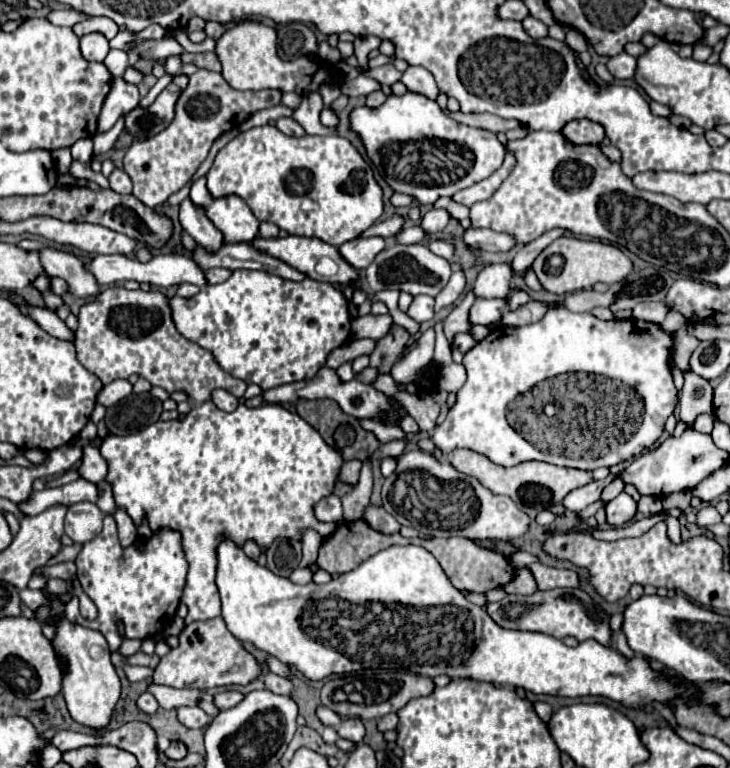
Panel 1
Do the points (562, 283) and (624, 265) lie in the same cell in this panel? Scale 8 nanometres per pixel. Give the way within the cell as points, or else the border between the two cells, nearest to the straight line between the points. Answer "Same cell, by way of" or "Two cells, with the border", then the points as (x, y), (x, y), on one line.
Same cell, by way of (593, 261)

